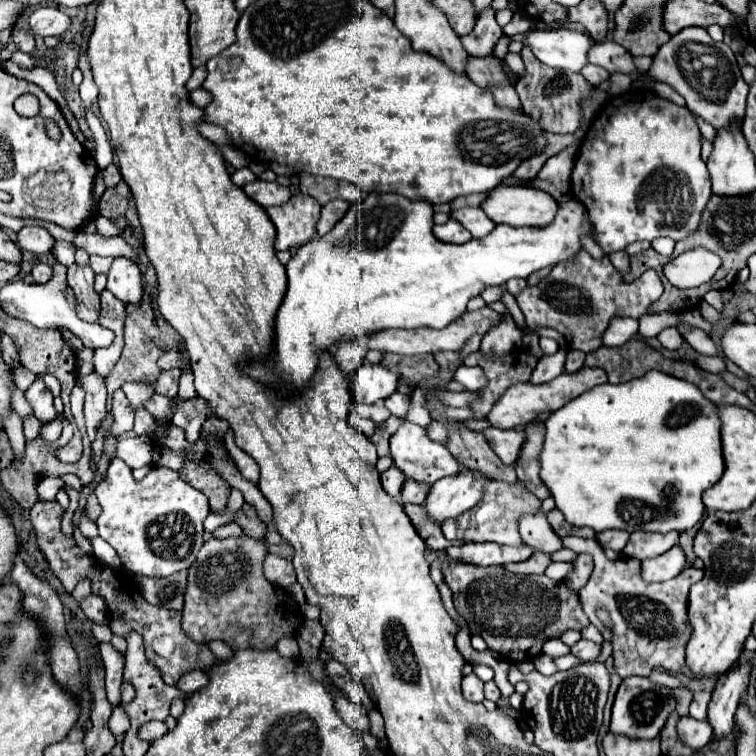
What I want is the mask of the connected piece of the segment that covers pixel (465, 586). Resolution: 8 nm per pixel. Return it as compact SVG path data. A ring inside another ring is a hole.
M435 551L435 559L441 561L441 571L445 577L445 583L453 591L453 603L459 615L467 621L471 635L487 635L485 643L489 649L497 651L511 663L519 661L533 661L537 655L541 655L541 647L545 641L561 637L569 629L581 631L589 625L587 615L579 607L579 597L571 595L567 591L567 585L563 581L551 581L545 575L515 575L505 571L503 567L479 567L471 563L461 563L451 559L445 551Z

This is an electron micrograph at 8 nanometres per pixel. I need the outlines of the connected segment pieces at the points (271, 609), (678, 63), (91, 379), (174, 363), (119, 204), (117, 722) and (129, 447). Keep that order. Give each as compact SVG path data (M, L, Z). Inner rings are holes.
M247 535L209 539L203 543L195 563L189 567L189 587L185 591L181 623L187 637L205 645L219 639L233 649L255 647L267 651L273 649L279 639L299 633L303 625L299 605L291 595L287 597L285 589L275 587L263 575L267 547L265 539L251 539Z
M687 27L673 35L653 57L649 77L671 85L679 95L683 95L687 107L697 117L703 117L707 123L711 123L715 129L727 127L733 117L741 121L745 115L749 85L741 77L735 53L723 41L713 41L703 27ZM717 79L723 83L715 83Z
M97 373L83 375L81 385L87 393L85 397L85 425L91 443L95 440L97 425L107 415L107 391L105 383Z
M167 351L161 359L159 359L159 367L161 369L183 369L185 365L187 365L189 361L187 361L187 357L183 355L183 353L179 353L179 351Z
M121 181L121 185L105 189L105 193L99 199L99 215L105 215L109 219L125 217L129 197L131 197L131 191L125 181Z
M119 705L113 709L113 715L109 719L109 729L113 735L119 735L119 733L127 733L131 727L131 721L129 721L129 715L125 713L125 709Z
M133 437L133 439L119 439L117 457L123 459L131 469L139 469L153 463L153 441L151 437Z

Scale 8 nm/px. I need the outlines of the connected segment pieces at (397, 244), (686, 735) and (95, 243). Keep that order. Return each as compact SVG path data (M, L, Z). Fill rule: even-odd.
M369 193L363 203L351 205L345 217L327 235L315 237L299 247L287 263L289 285L275 319L275 353L269 363L247 363L247 375L255 375L255 379L283 377L291 381L293 387L303 387L317 367L317 349L333 349L341 337L353 335L365 339L369 333L381 329L441 329L463 315L467 301L477 297L483 287L503 285L513 277L529 277L533 271L573 259L581 249L579 237L589 235L591 225L583 203L571 199L561 205L555 223L543 229L495 225L487 237L471 239L463 245L443 243L431 229L433 205L425 199L407 199L395 193ZM361 237L367 237L367 249L359 245Z
M681 717L677 721L677 735L685 745L697 751L709 743L713 729L707 721L697 721L693 717Z
M79 233L73 243L77 247L83 247L89 255L101 255L101 257L125 255L125 257L137 261L137 253L127 245L127 241L123 237L101 237L101 235Z

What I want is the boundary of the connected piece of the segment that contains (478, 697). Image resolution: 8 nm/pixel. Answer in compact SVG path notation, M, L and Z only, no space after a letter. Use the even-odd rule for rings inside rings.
M475 673L463 677L463 697L467 701L477 701L481 703L485 697L483 697L483 681L477 679Z

